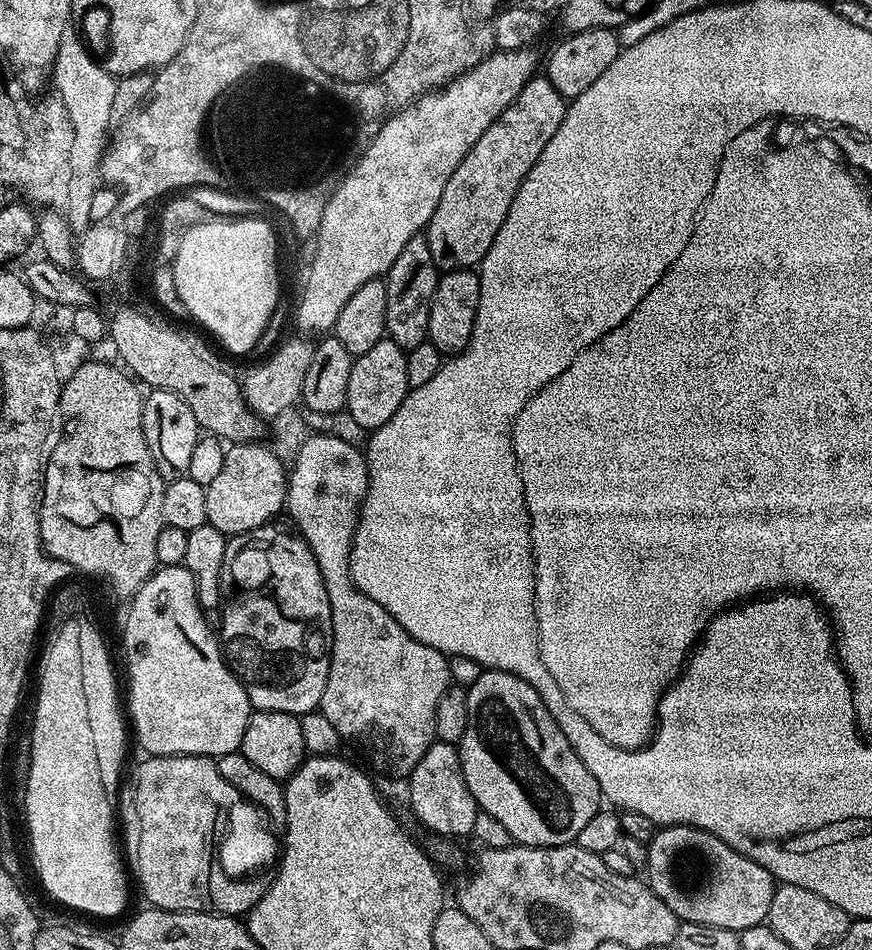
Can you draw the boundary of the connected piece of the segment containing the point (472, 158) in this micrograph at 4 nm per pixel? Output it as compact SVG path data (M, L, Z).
M537 74L522 86L518 98L492 123L490 130L474 142L470 154L450 174L450 182L446 182L446 190L442 190L442 198L438 198L438 206L426 229L437 269L459 272L479 265L494 242L494 234L506 222L518 186L530 174L530 166L538 162L538 154L546 150L546 142L554 138L554 130L562 126L565 107L564 96L558 94L547 75Z

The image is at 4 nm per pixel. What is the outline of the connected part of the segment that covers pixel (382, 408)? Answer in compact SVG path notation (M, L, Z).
M390 339L380 340L366 354L355 357L350 370L350 386L346 386L347 412L354 422L366 430L380 428L390 418L394 418L394 410L402 406L402 402L410 391L406 378L407 351L400 348Z

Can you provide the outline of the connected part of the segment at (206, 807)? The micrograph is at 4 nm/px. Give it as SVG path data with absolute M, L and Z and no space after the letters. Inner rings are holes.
M149 755L148 760L144 760L136 768L136 781L132 784L132 793L124 800L124 812L122 808L122 820L124 816L124 832L122 828L122 844L128 847L128 860L130 872L136 875L136 880L140 883L140 888L144 891L144 896L148 899L147 903L153 908L161 908L162 910L170 910L171 912L196 912L196 906L202 904L202 896L204 896L204 878L196 878L194 880L194 838L200 834L198 830L212 826L214 814L218 810L218 806L230 805L231 808L238 802L238 797L234 786L230 786L230 782L226 782L226 778L222 778L222 774L218 774L218 766L215 759L211 756L153 756Z

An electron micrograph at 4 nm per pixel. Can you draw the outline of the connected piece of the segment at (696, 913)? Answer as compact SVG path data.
M685 824L661 827L648 843L646 883L670 906L677 920L722 926L738 933L767 921L770 902L778 887L758 862L738 854L722 838Z

